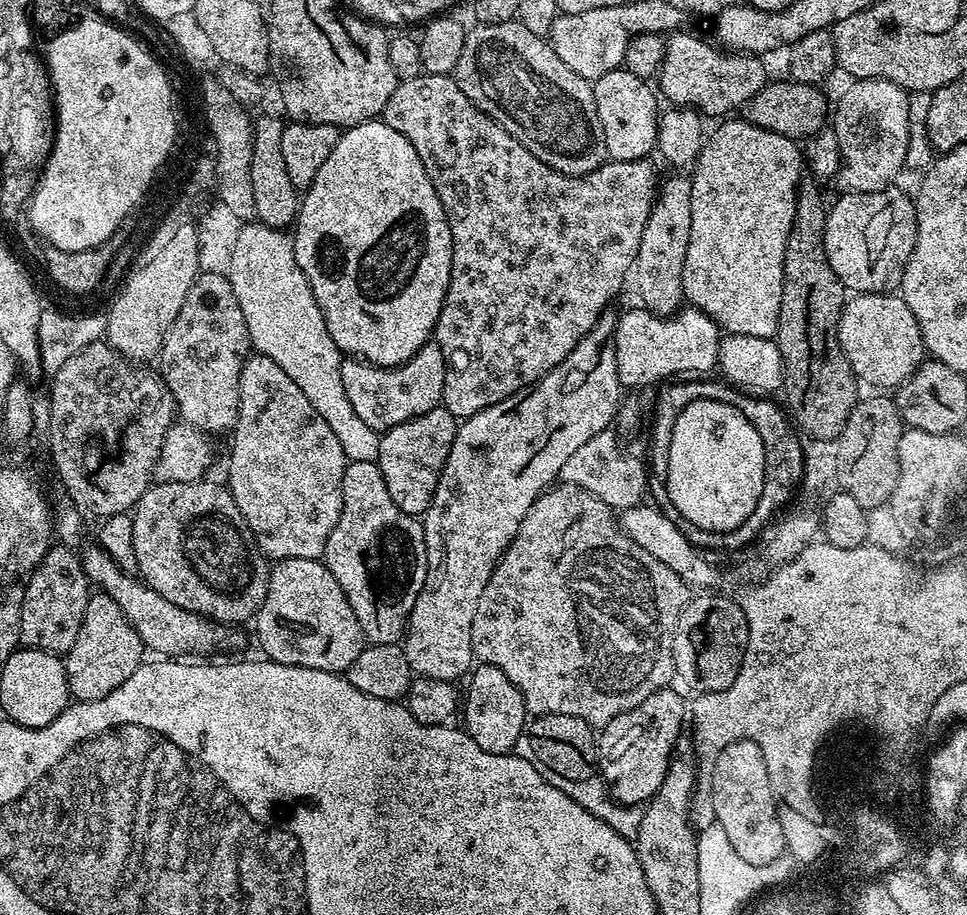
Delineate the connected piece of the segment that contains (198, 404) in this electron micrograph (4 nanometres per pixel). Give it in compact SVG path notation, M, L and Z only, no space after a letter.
M218 272L196 277L158 357L159 379L175 400L179 419L206 434L231 433L238 418L238 382L249 355L246 318L242 318L242 306L234 298L227 275Z

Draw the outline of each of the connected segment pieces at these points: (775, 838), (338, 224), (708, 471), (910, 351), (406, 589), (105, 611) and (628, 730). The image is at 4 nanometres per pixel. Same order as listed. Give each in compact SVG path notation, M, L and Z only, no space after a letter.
M739 740L720 749L714 758L716 770L712 774L712 797L710 803L716 811L715 821L722 824L731 843L739 855L753 866L765 865L785 854L788 843L784 837L784 820L776 813L778 797L771 784L771 770L768 768L762 750L752 740Z
M383 119L367 120L364 124L356 124L353 128L341 131L334 150L330 150L330 158L322 162L314 182L303 193L298 204L298 211L294 221L294 235L292 245L298 266L302 266L302 274L306 274L306 282L322 310L322 318L326 322L326 330L330 330L330 338L340 348L341 353L352 358L359 358L369 364L376 364L380 368L397 368L405 364L424 344L433 339L436 323L442 314L442 306L446 298L446 290L450 286L450 270L452 269L452 235L448 219L444 213L442 202L410 142L398 134L398 130L390 130Z
M695 400L678 414L672 427L672 436L666 445L668 451L668 491L670 502L678 506L678 514L694 526L711 532L735 532L752 520L752 511L758 506L758 500L764 486L766 453L764 443L754 430L754 426L742 414L740 408L721 400Z
M862 292L853 295L847 301L840 315L840 325L838 326L838 338L842 350L847 354L850 366L854 370L857 381L873 384L876 390L895 390L910 378L918 370L918 366L926 359L926 349L922 330L910 310L906 306L904 297L899 294L889 294L887 292Z
M349 462L344 468L342 514L330 530L322 563L338 578L368 644L403 641L410 610L426 582L424 525L394 506L376 462Z
M101 590L89 595L82 626L78 626L78 638L74 638L74 646L70 646L63 657L69 697L76 702L106 698L106 694L118 690L118 686L140 668L145 656L144 644L119 609L118 602Z
M659 688L646 702L634 706L634 710L626 710L626 714L618 714L618 718L603 725L599 733L599 775L610 786L611 795L625 806L640 806L650 801L672 764L684 728L684 700L674 689Z

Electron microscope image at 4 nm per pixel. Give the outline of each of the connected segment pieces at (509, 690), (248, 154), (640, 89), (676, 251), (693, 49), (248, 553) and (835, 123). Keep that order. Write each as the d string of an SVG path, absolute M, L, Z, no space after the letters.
M477 663L467 677L468 693L462 696L462 716L464 712L463 731L467 732L482 750L490 754L509 755L515 749L516 743L526 732L530 720L528 707L524 705L522 694L506 674L493 664Z
M212 80L206 83L204 88L205 103L207 105L207 122L211 124L219 143L219 185L224 200L228 201L229 208L236 213L242 221L252 222L256 220L256 207L254 206L254 190L250 186L250 158L252 157L252 130L253 117L249 109L234 98L234 94L225 92L224 88L217 87Z
M623 66L610 74L602 74L602 78L591 81L591 85L594 106L598 106L598 122L602 122L602 134L606 134L609 157L613 160L642 160L651 157L651 152L656 148L656 136L660 133L662 115L662 108L656 105L658 96L653 85Z
M688 174L670 177L668 185L659 189L636 255L634 277L640 291L639 303L656 316L675 317L686 304L682 276L686 266L686 246L690 246L691 189L692 178Z
M677 30L671 33L664 42L666 54L658 73L658 81L660 80L658 92L663 99L665 96L669 100L667 102L669 105L695 108L697 112L705 117L716 116L715 118L724 118L729 114L735 113L732 112L735 108L737 110L743 109L747 105L748 100L754 98L754 94L758 94L758 90L762 90L764 84L769 83L770 79L759 55L731 50L724 51L719 47L716 49L714 45L707 44L704 40L699 40L694 33L684 31Z
M211 478L194 482L156 482L148 487L131 513L134 558L140 580L175 606L206 616L219 624L235 626L253 619L268 589L270 561L254 542L231 492Z
M852 80L849 83L849 88L845 90L840 96L840 101L835 101L834 115L831 117L830 126L838 134L838 146L842 153L842 171L838 177L839 183L842 182L843 186L848 190L875 190L877 188L886 188L893 183L892 180L900 171L905 171L906 165L904 159L908 150L908 135L910 134L910 122L908 121L908 97L909 93L904 89L897 86L894 82L889 80Z

